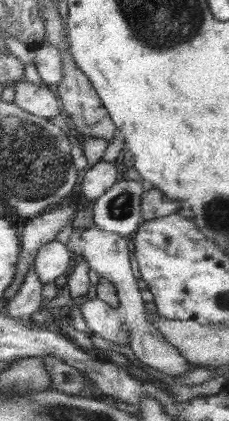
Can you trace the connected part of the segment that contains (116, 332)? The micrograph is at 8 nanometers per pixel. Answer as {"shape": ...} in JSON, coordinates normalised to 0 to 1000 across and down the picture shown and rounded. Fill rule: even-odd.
{"shape":[[[428,703],[406,710],[358,705],[341,720],[384,781],[507,819],[563,819],[568,796],[537,789],[515,741]]]}

